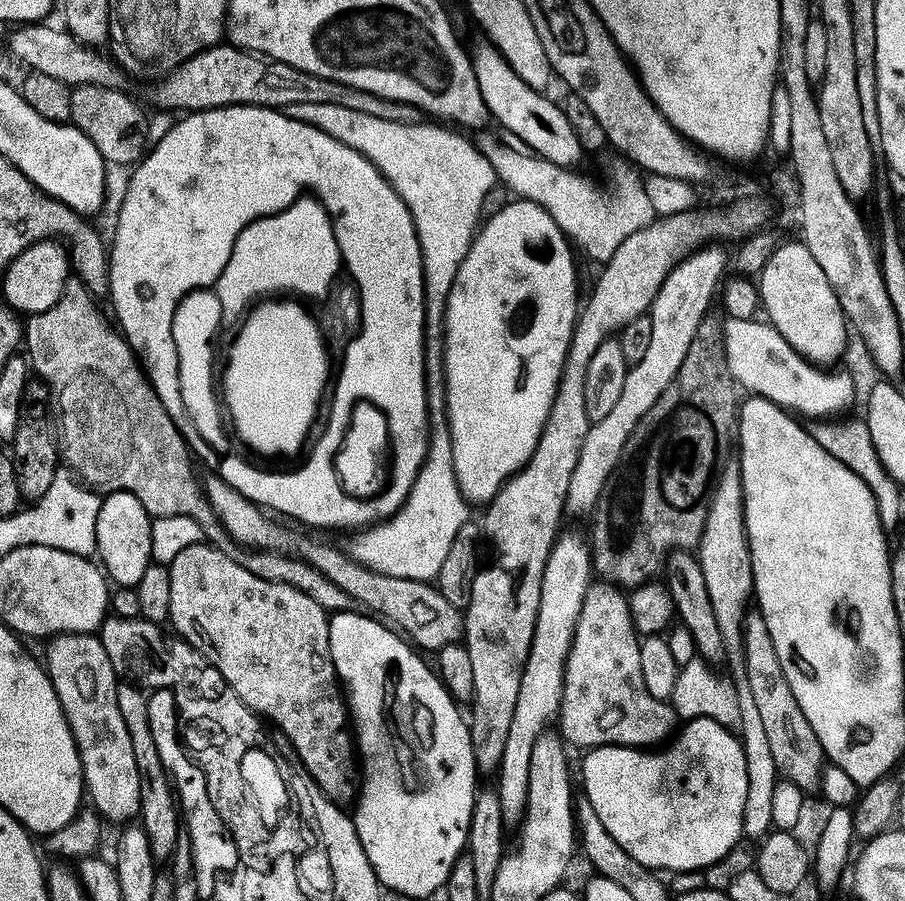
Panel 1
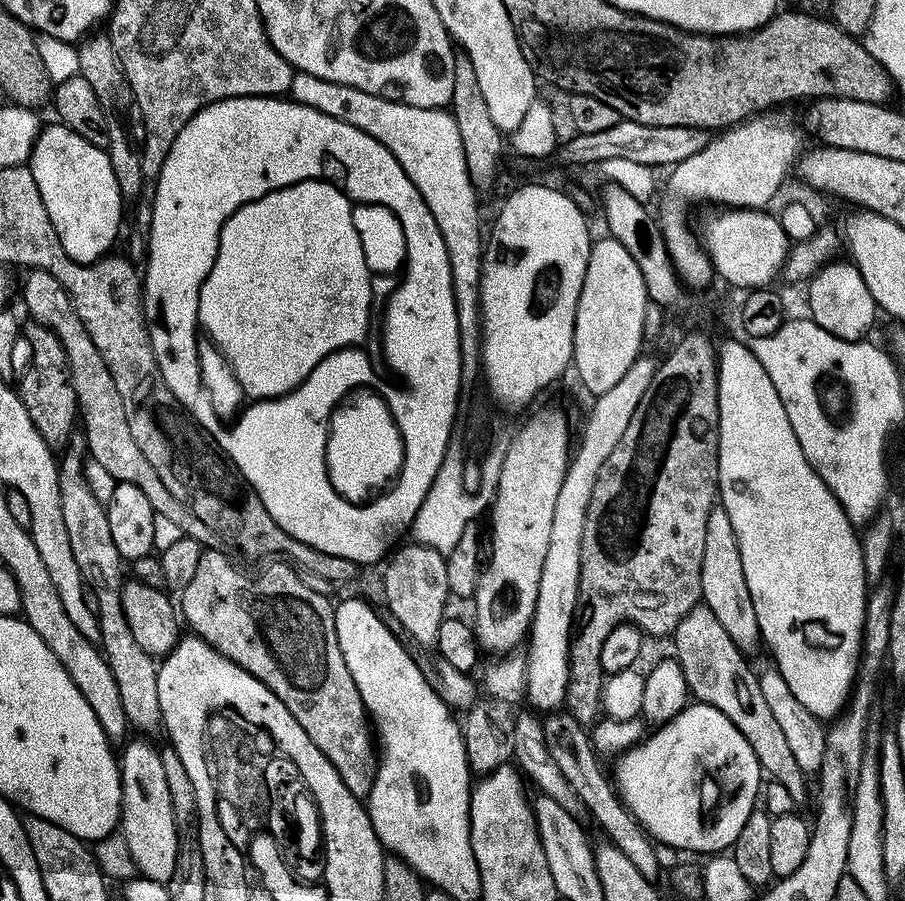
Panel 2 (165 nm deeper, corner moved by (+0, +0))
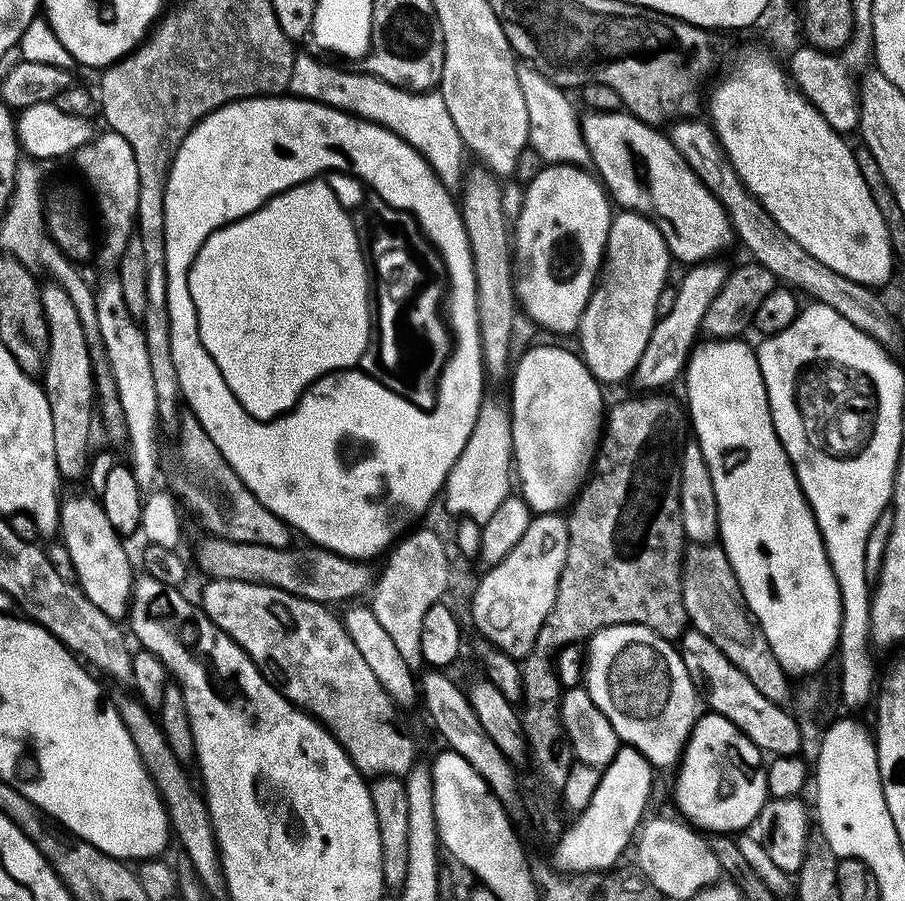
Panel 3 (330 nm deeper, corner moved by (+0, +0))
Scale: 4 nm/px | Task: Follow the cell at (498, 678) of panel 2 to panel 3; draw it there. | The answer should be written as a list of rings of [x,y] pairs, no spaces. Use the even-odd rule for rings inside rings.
[[[559,511],[533,515],[530,526],[526,526],[526,534],[514,545],[514,550],[502,558],[502,562],[491,565],[488,572],[476,584],[472,592],[472,624],[488,639],[493,648],[502,650],[513,658],[527,657],[536,644],[538,630],[552,613],[552,607],[558,594],[558,578],[562,578],[562,570],[566,566],[566,550],[568,549],[568,522]]]

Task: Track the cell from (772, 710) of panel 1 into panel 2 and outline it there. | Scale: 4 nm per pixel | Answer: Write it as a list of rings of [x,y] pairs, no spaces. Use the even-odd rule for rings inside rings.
[[[722,506],[710,510],[710,518],[706,522],[706,543],[702,549],[702,590],[700,591],[702,603],[726,626],[726,634],[741,648],[749,650],[755,644],[761,643],[758,614],[754,614],[754,598],[750,598],[750,590],[746,587],[746,574],[742,571],[742,554],[738,550],[738,538],[734,534],[734,525],[730,523],[730,514]]]

